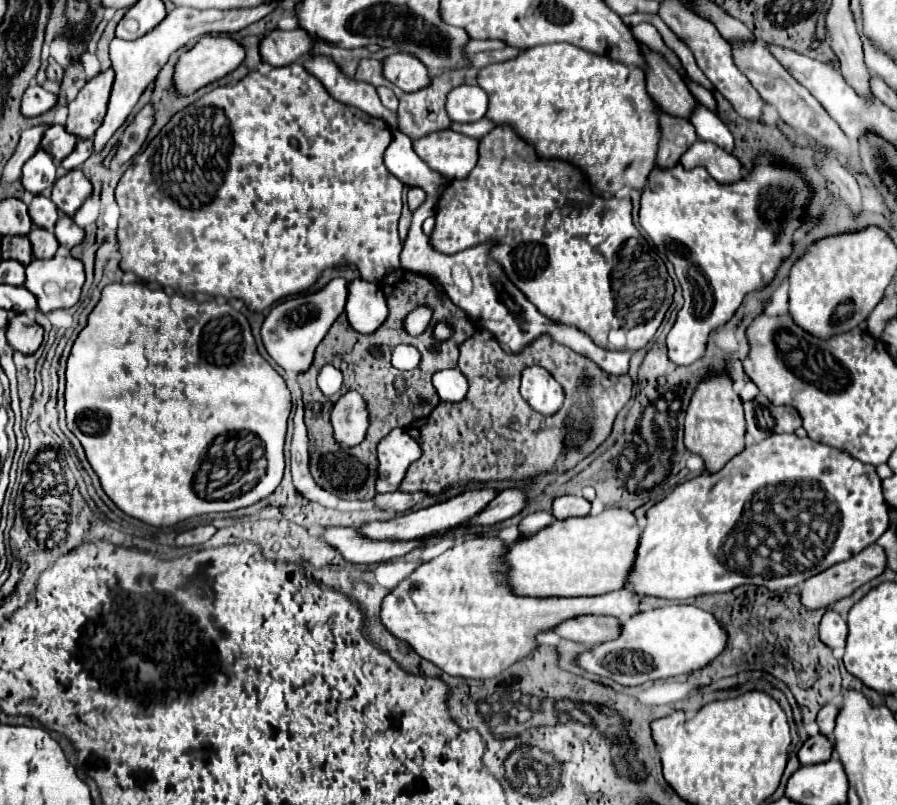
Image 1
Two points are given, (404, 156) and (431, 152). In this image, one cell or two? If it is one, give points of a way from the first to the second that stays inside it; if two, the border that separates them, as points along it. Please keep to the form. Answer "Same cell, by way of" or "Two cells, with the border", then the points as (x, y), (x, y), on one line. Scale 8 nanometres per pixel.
Two cells, with the border (412, 139), (414, 152), (422, 160), (425, 160), (432, 170), (439, 172), (449, 181)

